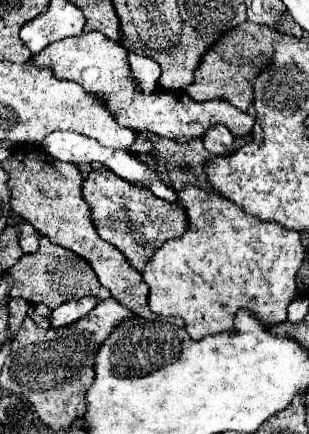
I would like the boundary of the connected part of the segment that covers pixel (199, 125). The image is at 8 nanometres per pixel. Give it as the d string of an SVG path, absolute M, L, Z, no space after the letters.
M93 31L93 33L83 33L79 37L69 37L63 41L55 41L47 45L39 55L31 57L29 63L33 65L43 65L51 67L53 73L61 79L77 81L81 87L87 91L93 91L99 95L109 111L113 111L113 117L117 123L135 129L135 131L151 131L155 135L173 139L177 143L185 143L195 137L203 137L207 127L211 125L225 125L235 137L243 137L251 133L255 125L255 117L233 107L231 103L223 99L213 99L213 101L193 101L189 95L181 91L153 91L149 95L141 95L137 91L137 85L133 83L129 63L127 63L127 49L119 43L113 43L111 39L105 39L105 35Z

